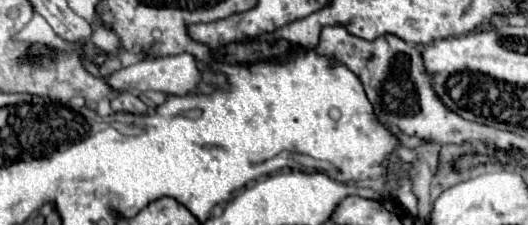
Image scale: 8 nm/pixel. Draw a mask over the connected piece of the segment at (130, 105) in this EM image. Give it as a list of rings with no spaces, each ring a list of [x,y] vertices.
[[[121,92],[115,100],[111,100],[111,110],[113,112],[127,112],[127,114],[145,114],[147,112],[147,104],[141,102],[131,92]]]

